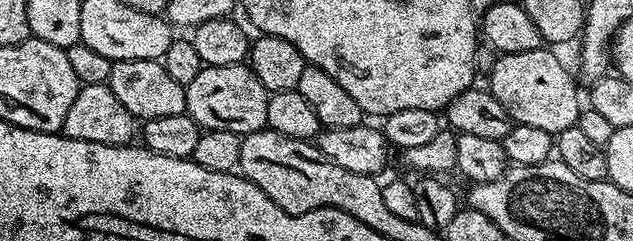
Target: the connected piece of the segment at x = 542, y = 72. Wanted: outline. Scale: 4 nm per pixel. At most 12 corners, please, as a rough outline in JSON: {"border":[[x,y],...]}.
{"border":[[548,50],[498,54],[487,90],[557,136],[583,103]]}

